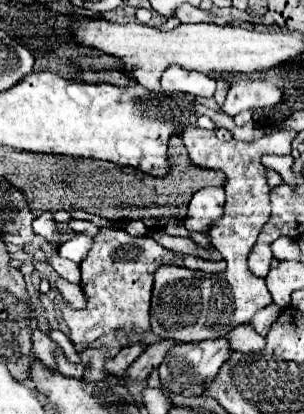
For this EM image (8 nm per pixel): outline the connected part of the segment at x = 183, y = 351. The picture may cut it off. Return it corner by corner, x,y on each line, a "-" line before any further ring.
204,340
204,342
196,342
196,344
180,344
176,348
172,348
166,358
160,364
160,378
170,382
170,390
172,392
182,392
184,396
190,394
202,394
202,382
208,378
214,378
220,370
220,366
228,360
230,356
230,348
226,340

